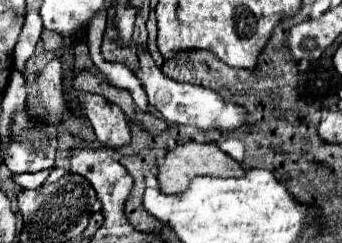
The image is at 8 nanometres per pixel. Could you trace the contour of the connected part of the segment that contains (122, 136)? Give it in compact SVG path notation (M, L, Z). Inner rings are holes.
M85 94L85 114L103 146L119 148L131 142L131 132L123 110L107 102L103 96Z

